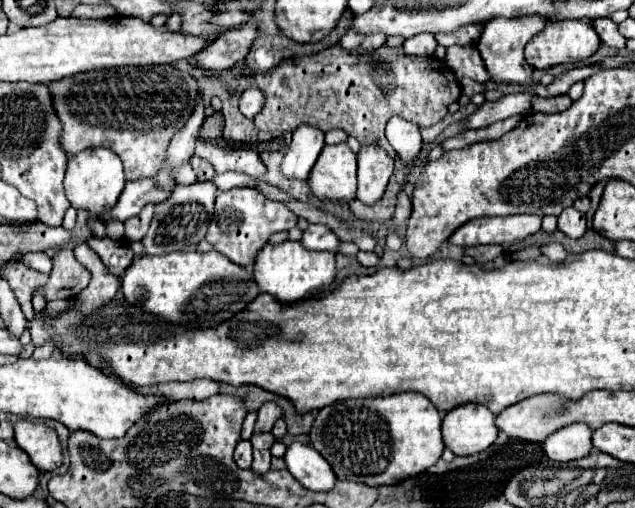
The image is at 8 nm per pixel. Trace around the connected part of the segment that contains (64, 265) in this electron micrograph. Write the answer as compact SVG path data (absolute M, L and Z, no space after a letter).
M70 248L58 250L52 260L54 268L50 272L50 278L44 286L38 288L38 292L42 292L46 300L78 296L88 286L90 274L86 268L74 258L74 252Z

